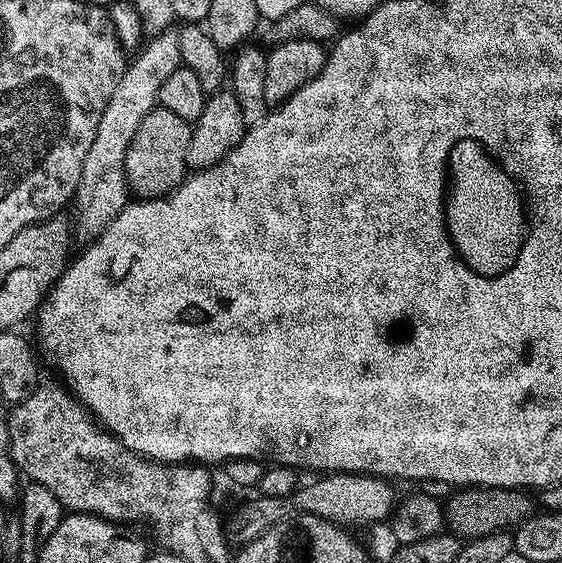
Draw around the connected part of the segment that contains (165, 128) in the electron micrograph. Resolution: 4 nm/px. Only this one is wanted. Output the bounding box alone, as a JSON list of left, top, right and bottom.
[125,109,193,198]

